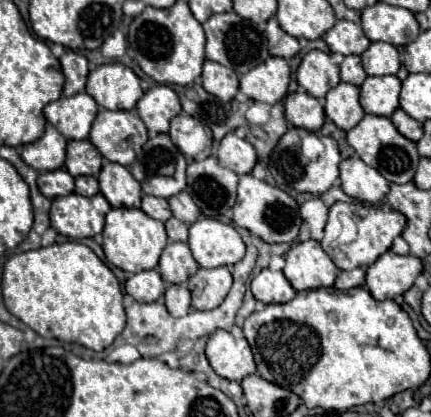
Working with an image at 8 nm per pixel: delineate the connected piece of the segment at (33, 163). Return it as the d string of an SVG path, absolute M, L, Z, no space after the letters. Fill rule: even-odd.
M47 123L43 137L29 145L23 145L21 159L35 171L61 169L65 161L65 145L67 139L51 123Z

